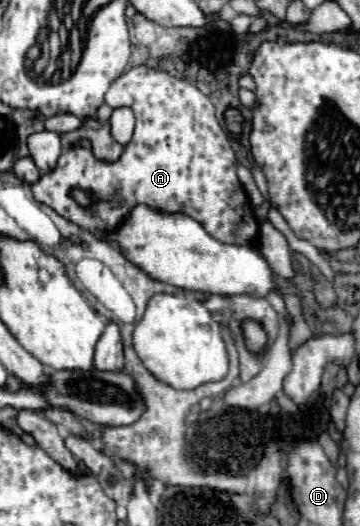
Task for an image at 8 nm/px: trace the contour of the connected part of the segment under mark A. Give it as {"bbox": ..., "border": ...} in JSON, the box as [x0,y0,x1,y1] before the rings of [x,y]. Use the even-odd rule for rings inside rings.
{"bbox":[31,67,257,245],"border":[[[133,67],[125,71],[105,93],[105,103],[109,107],[131,107],[135,113],[135,131],[133,139],[127,143],[125,153],[121,155],[119,161],[115,163],[101,163],[93,157],[85,157],[79,161],[79,145],[63,151],[59,157],[55,169],[51,173],[41,175],[37,183],[31,185],[33,197],[39,203],[49,205],[55,213],[61,217],[69,219],[71,223],[91,231],[91,233],[101,233],[101,231],[113,231],[123,219],[129,217],[129,211],[145,203],[153,209],[165,211],[165,213],[185,213],[191,219],[195,219],[203,229],[215,237],[217,241],[231,243],[231,245],[257,245],[257,221],[251,213],[247,213],[245,221],[245,195],[241,191],[241,183],[237,177],[237,157],[231,149],[231,143],[221,129],[213,103],[209,97],[205,97],[197,87],[189,85],[183,79],[171,77],[167,71],[157,71],[149,67]],[[73,187],[83,187],[91,189],[95,193],[95,199],[99,205],[91,205],[87,209],[79,207],[71,197],[69,191]]]}

